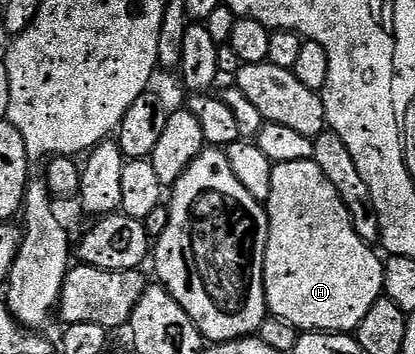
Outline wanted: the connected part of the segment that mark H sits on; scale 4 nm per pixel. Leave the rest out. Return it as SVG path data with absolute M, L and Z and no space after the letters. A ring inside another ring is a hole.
M315 161L273 164L270 175L268 211L268 246L264 260L264 298L268 313L306 333L355 334L366 319L366 311L381 300L384 292L384 261L373 246L358 235L346 211L346 203L334 191L330 179L322 175Z

